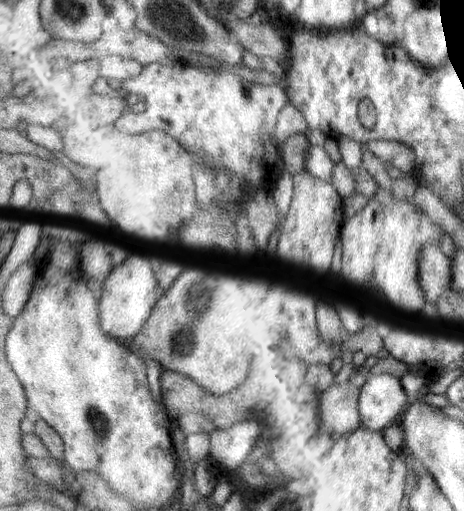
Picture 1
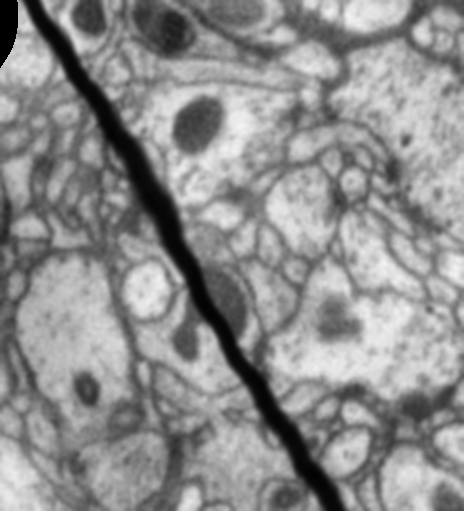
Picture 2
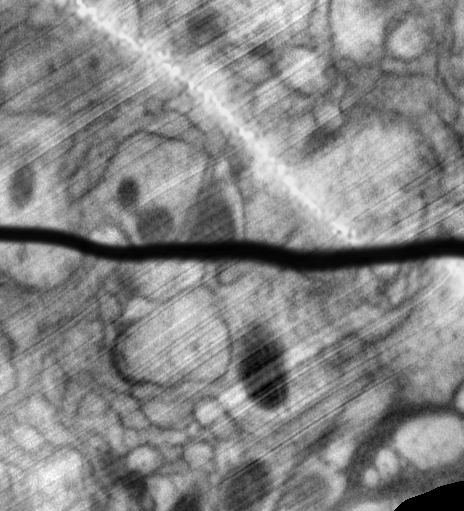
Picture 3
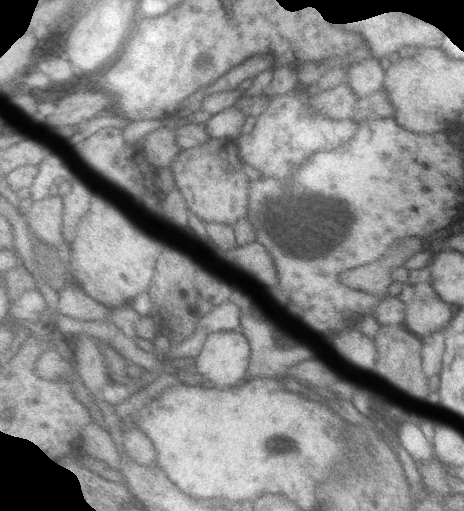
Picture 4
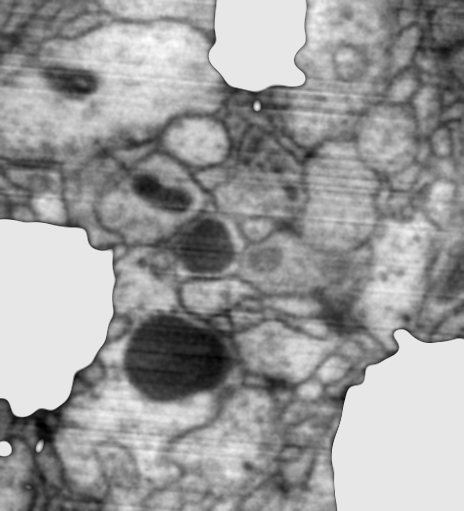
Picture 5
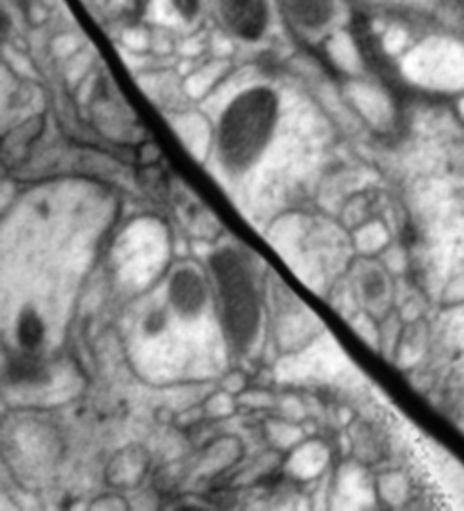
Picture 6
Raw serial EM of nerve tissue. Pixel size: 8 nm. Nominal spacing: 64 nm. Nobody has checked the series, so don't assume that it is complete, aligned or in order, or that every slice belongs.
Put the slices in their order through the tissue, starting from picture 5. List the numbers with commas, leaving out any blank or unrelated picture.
5, 1, 4, 2, 3, 6

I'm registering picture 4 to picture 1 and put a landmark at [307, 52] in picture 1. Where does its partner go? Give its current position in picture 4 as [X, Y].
[111, 82]

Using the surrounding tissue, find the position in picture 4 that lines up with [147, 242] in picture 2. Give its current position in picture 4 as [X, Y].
[189, 336]

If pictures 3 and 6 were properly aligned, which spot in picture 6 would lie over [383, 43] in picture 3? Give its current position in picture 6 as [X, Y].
[376, 487]

